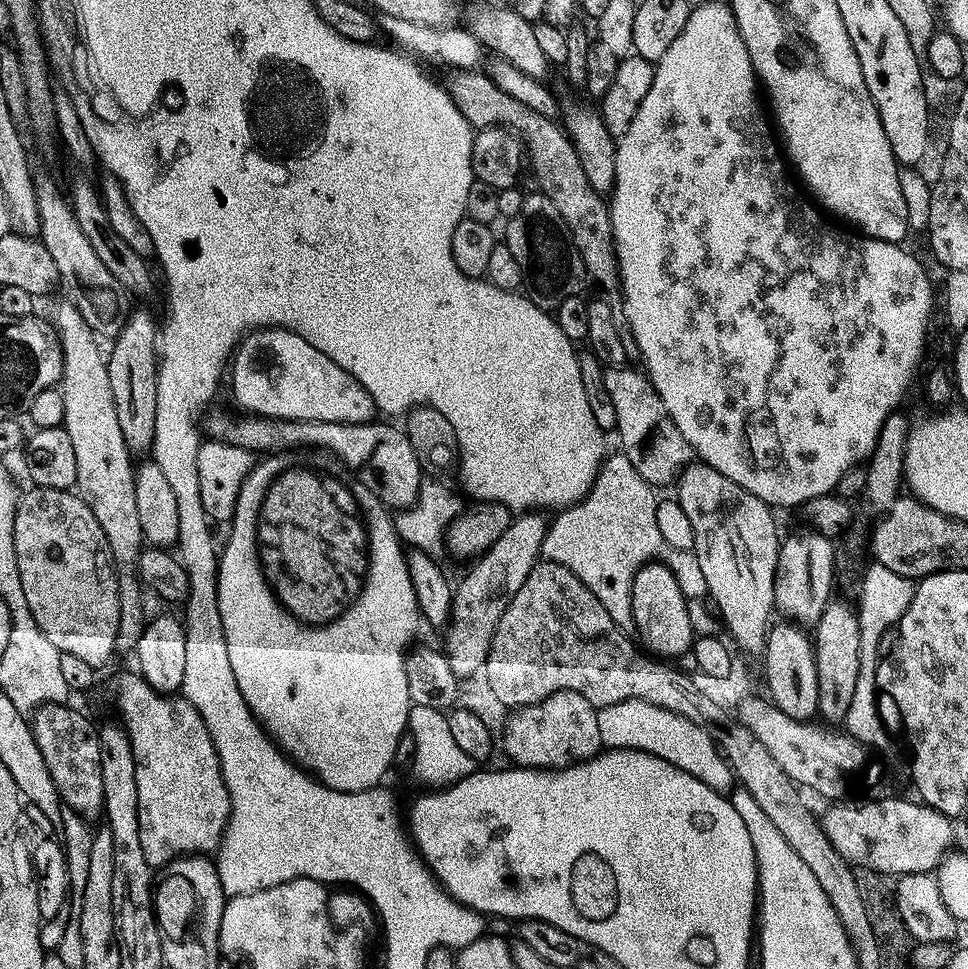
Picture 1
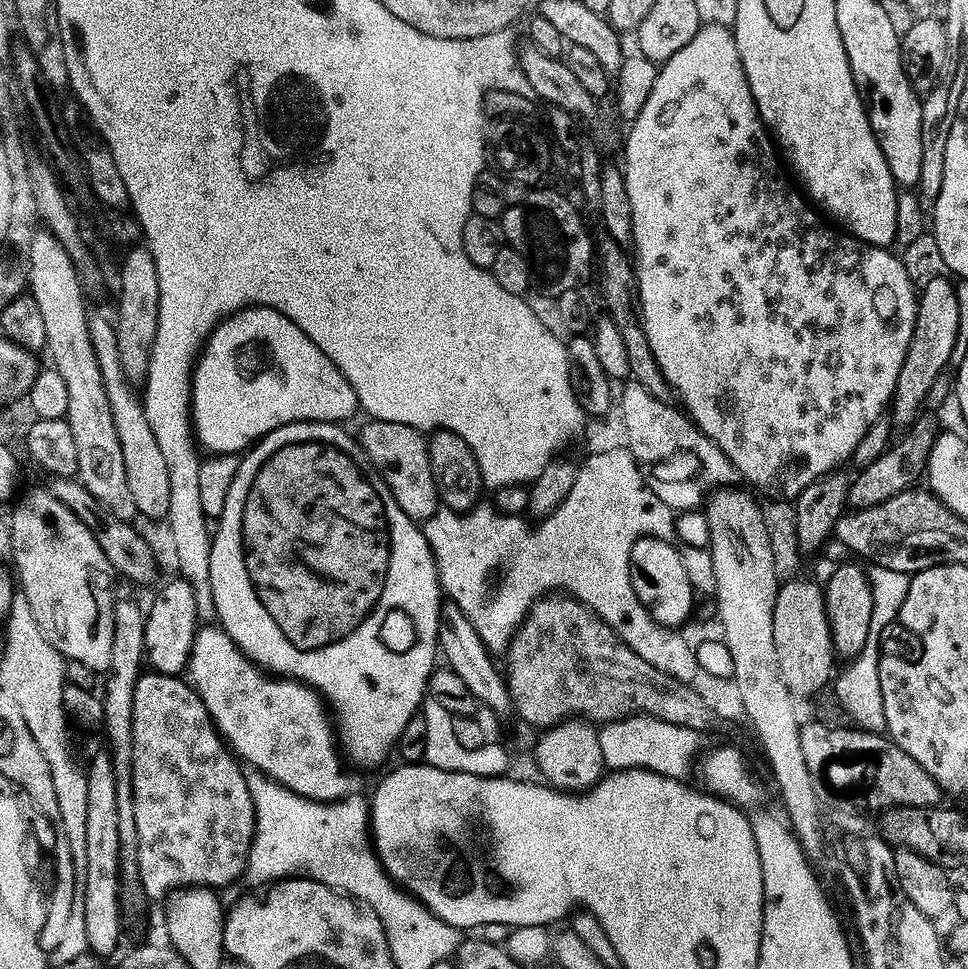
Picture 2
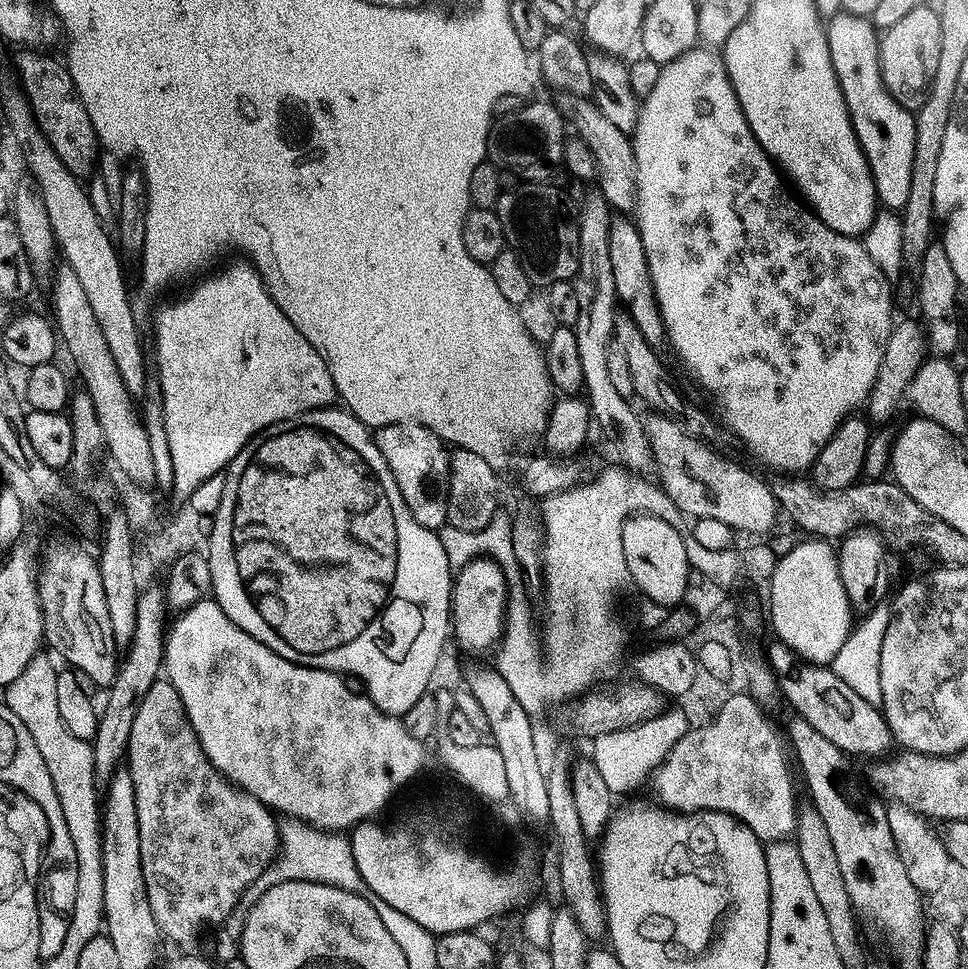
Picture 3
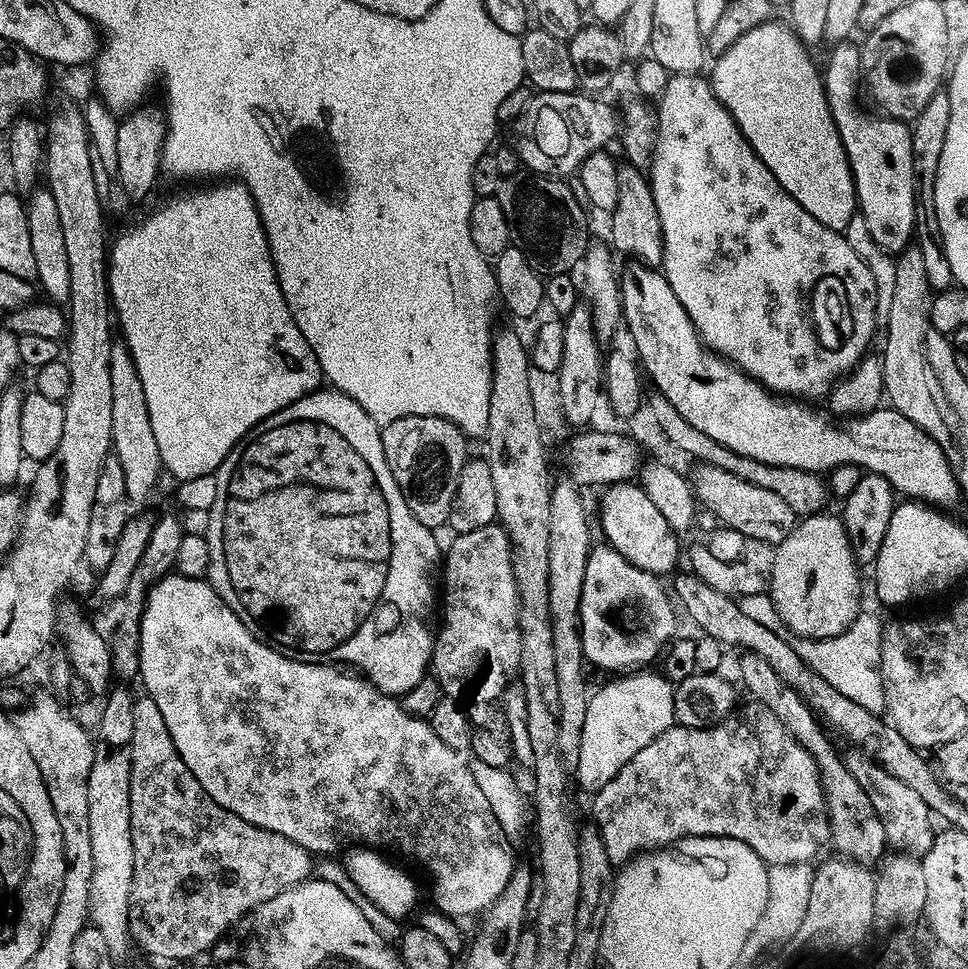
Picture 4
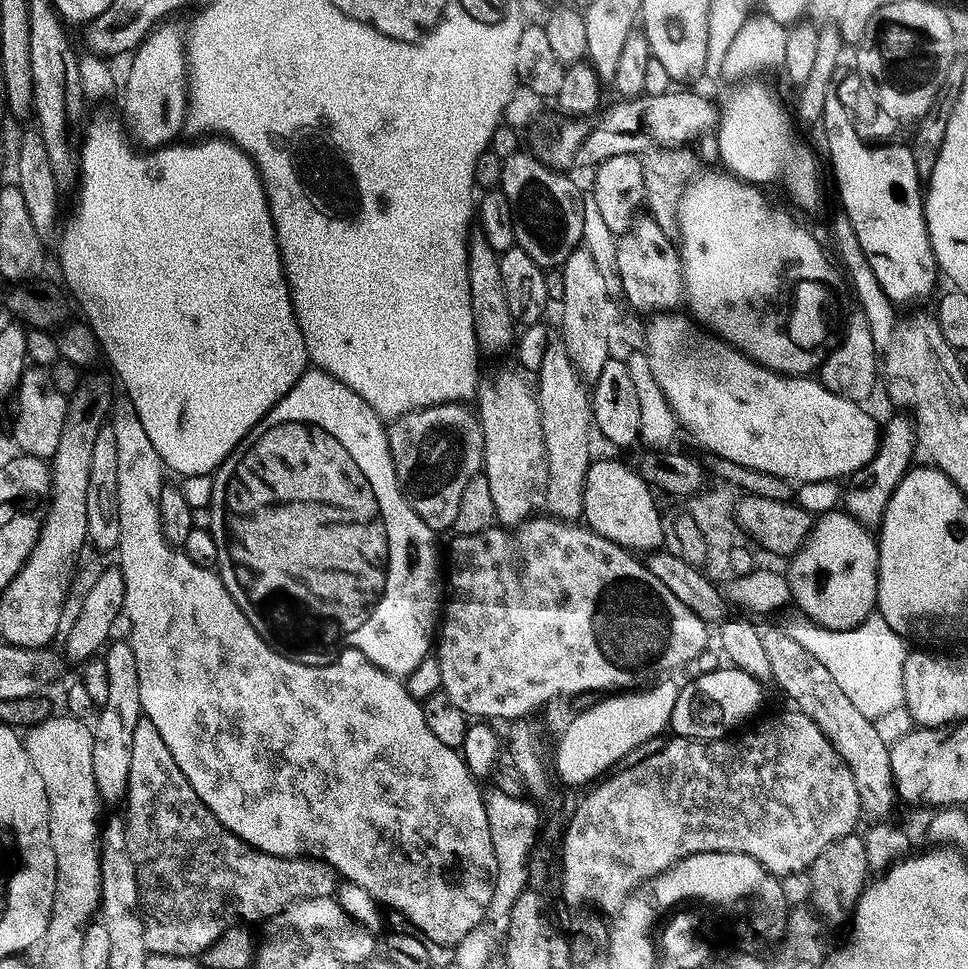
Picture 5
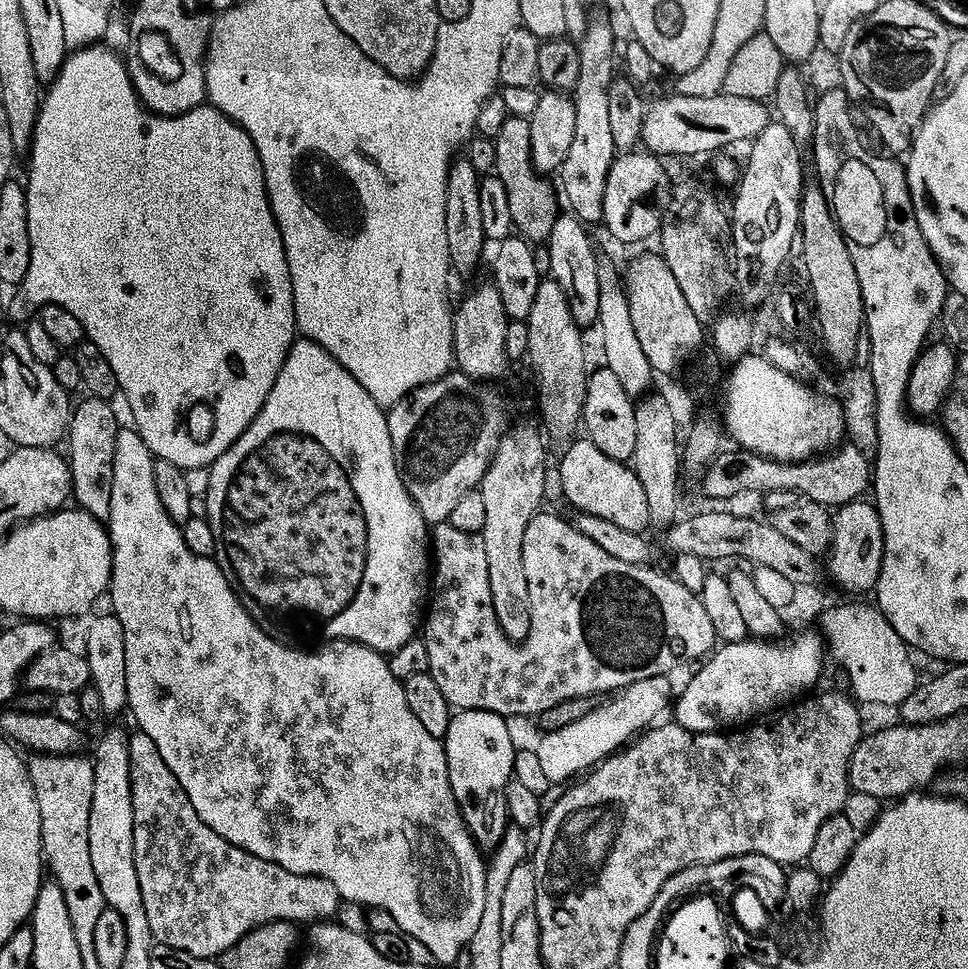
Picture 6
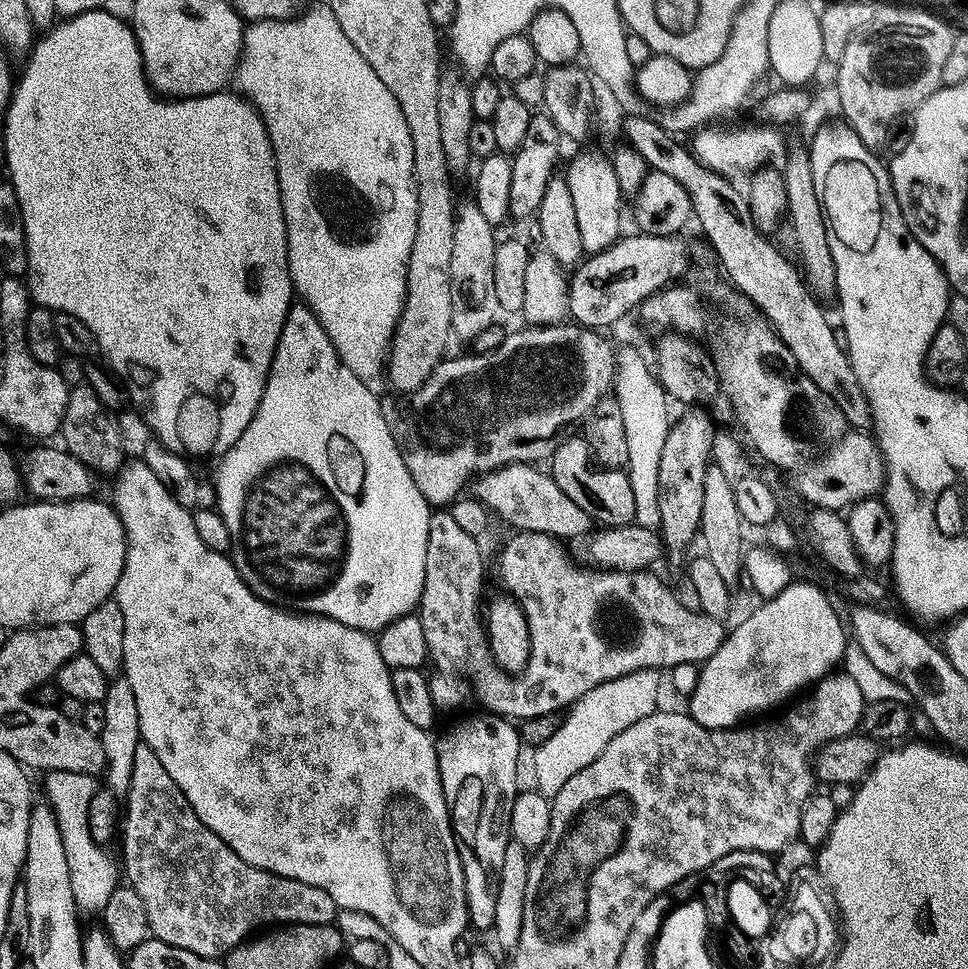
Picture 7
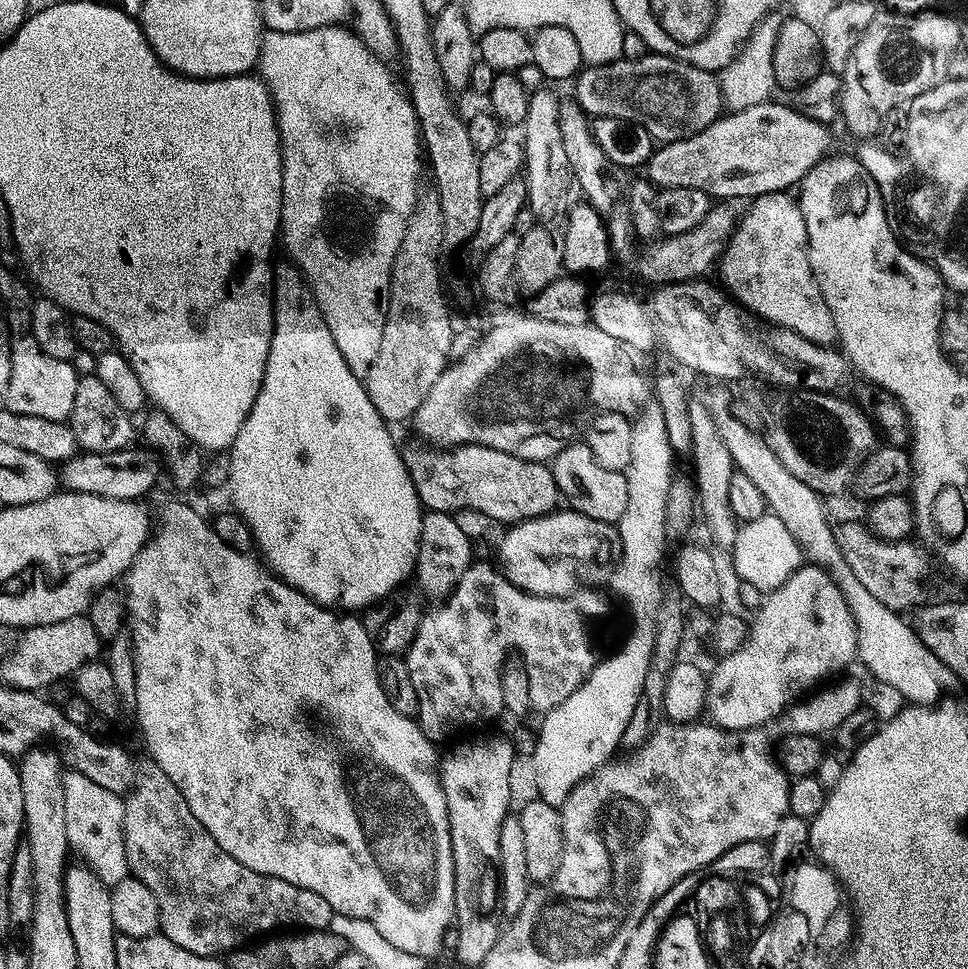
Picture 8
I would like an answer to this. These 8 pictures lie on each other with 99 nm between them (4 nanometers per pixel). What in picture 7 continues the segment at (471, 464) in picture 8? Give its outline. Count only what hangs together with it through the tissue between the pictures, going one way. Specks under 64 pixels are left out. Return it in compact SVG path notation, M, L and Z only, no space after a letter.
M517 462L483 473L475 481L474 495L487 506L489 513L496 515L497 512L502 519L513 524L513 529L521 532L542 532L561 542L569 542L574 536L587 537L594 528L592 516L558 490L558 482L554 482L551 474L539 472L536 468L539 467Z

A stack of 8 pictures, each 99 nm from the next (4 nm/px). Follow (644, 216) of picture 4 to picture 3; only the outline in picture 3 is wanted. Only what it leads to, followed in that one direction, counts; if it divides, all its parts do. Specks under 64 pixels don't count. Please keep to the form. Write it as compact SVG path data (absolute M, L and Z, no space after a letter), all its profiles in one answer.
M560 94L554 103L564 115L569 125L576 127L575 135L589 147L590 154L596 163L595 183L598 191L608 200L612 210L620 214L628 214L636 206L636 155L632 149L629 133L623 132L602 114L602 110L587 95Z

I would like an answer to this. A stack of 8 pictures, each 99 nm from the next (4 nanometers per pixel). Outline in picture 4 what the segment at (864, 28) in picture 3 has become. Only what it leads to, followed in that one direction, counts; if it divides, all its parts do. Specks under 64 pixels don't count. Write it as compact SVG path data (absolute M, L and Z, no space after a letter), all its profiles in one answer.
M837 43L828 56L828 69L822 72L824 93L832 121L844 143L848 165L852 167L857 207L867 222L871 238L887 252L900 252L909 245L915 233L914 162L912 129L905 121L880 116L867 116L856 101L856 83L862 80L860 53L855 47Z

